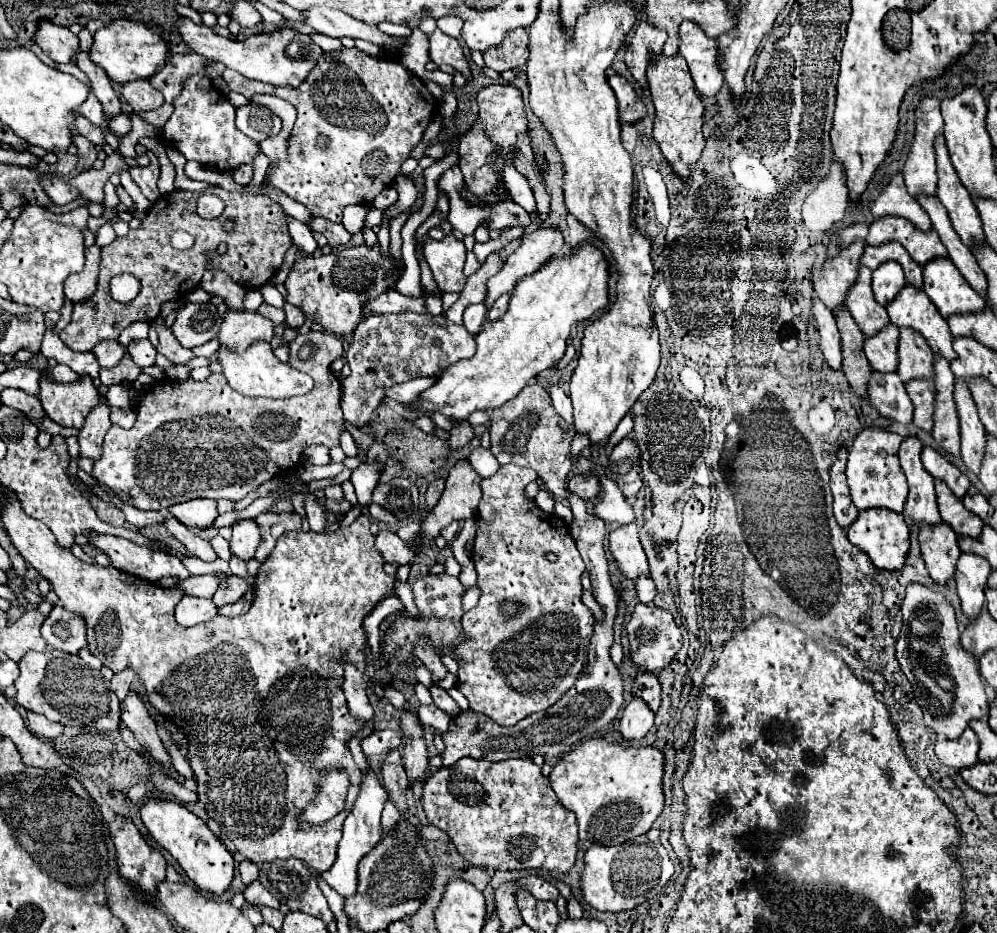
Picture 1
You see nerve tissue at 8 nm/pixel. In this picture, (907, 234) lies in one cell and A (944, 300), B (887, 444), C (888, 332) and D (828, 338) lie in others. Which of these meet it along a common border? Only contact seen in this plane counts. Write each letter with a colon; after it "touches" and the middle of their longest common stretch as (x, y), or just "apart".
A: touches (934, 258)
B: apart
C: apart
D: apart

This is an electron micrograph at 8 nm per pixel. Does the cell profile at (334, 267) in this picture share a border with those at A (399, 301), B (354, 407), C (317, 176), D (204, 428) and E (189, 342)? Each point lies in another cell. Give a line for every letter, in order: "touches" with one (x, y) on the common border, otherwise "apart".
A: touches (376, 297)
B: touches (356, 325)
C: apart
D: touches (335, 334)
E: apart

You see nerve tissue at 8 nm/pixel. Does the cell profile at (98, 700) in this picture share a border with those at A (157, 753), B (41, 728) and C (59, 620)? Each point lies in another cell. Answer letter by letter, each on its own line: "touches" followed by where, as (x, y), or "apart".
A: touches (120, 711)
B: touches (46, 717)
C: touches (62, 650)

